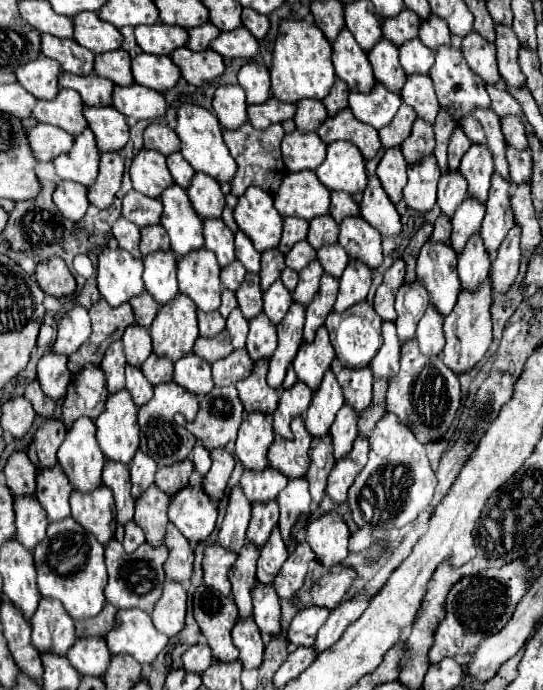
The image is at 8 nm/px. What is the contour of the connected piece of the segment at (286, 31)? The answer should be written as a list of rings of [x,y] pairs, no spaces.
[[[284,20],[280,24],[280,36],[274,46],[274,62],[270,68],[272,96],[280,102],[296,104],[304,98],[324,100],[336,82],[334,66],[330,60],[332,44],[322,36],[322,30],[304,20]]]

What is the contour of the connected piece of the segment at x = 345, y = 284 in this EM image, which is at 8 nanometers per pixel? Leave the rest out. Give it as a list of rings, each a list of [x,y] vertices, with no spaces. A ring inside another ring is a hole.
[[[350,260],[340,278],[340,292],[334,304],[334,312],[344,312],[354,304],[364,302],[370,290],[370,284],[372,284],[370,268],[366,268],[366,264],[358,260]]]

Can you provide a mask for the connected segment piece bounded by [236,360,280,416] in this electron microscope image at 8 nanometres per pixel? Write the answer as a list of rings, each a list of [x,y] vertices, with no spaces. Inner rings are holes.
[[[258,360],[254,364],[252,374],[238,382],[238,392],[240,400],[244,404],[246,412],[264,412],[264,414],[274,414],[278,408],[278,392],[272,390],[266,384],[266,374],[268,374],[268,360]]]

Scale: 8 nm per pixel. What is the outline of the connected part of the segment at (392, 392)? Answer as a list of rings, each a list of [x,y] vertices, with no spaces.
[[[410,340],[402,346],[402,358],[400,358],[400,372],[390,382],[388,394],[386,394],[386,412],[396,414],[400,424],[406,424],[418,442],[430,444],[444,438],[444,434],[450,430],[452,422],[458,416],[462,392],[460,382],[450,368],[438,358],[426,358],[418,350],[418,342]]]

